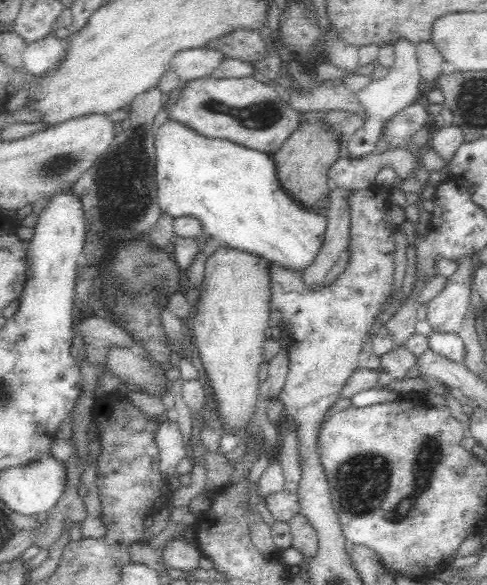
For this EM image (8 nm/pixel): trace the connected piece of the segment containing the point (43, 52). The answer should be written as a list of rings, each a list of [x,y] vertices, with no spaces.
[[[55,34],[29,44],[22,55],[25,72],[36,77],[47,74],[63,47],[62,40]]]

